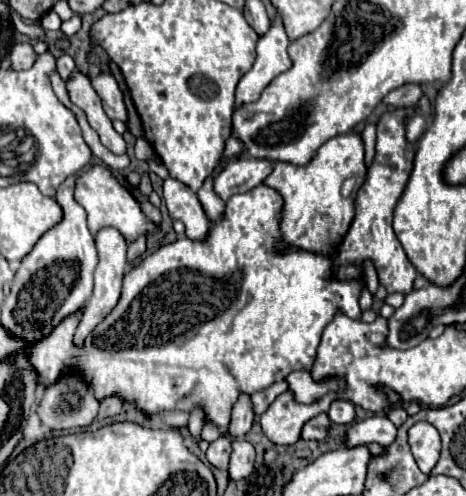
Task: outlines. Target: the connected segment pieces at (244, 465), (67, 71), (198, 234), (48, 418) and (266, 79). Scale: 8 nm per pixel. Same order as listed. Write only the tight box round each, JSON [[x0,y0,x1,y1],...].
[[230,440,254,480],[56,54,75,81],[164,178,210,242],[36,372,100,430],[236,16,292,108]]

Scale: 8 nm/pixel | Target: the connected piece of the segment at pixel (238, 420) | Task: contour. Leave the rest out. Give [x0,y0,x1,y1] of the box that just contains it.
[228,394,254,438]

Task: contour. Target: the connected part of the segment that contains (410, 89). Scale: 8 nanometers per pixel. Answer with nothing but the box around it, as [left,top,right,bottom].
[384,84,422,108]

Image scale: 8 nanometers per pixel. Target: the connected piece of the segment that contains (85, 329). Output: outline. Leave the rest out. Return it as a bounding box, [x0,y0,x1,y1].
[74,228,126,346]

